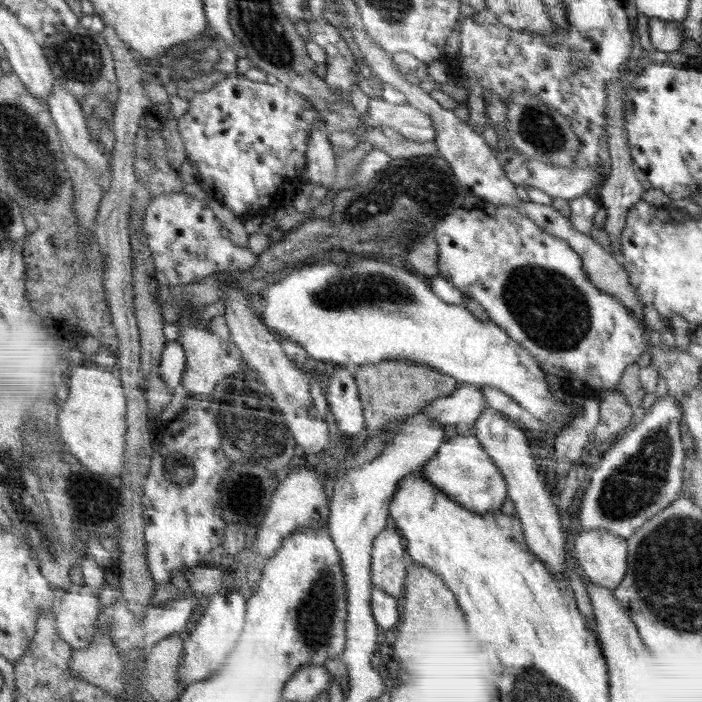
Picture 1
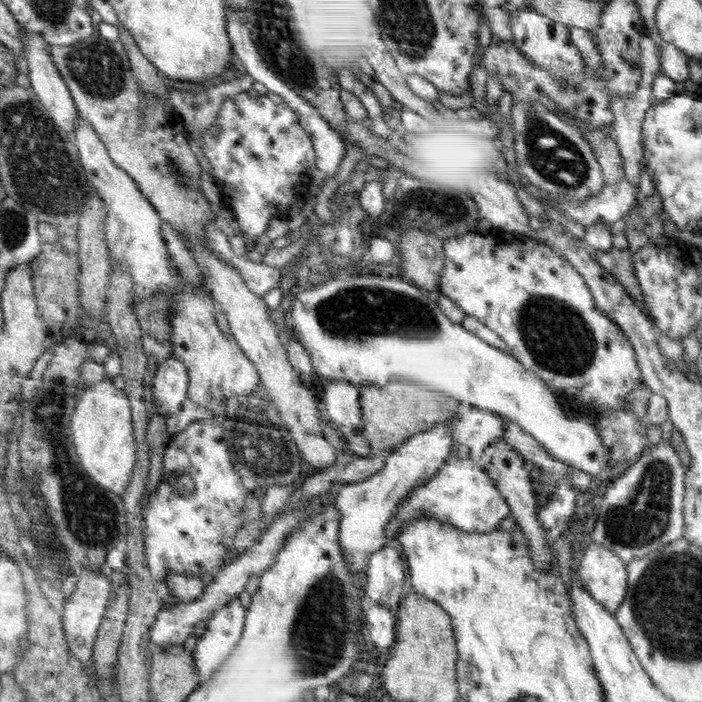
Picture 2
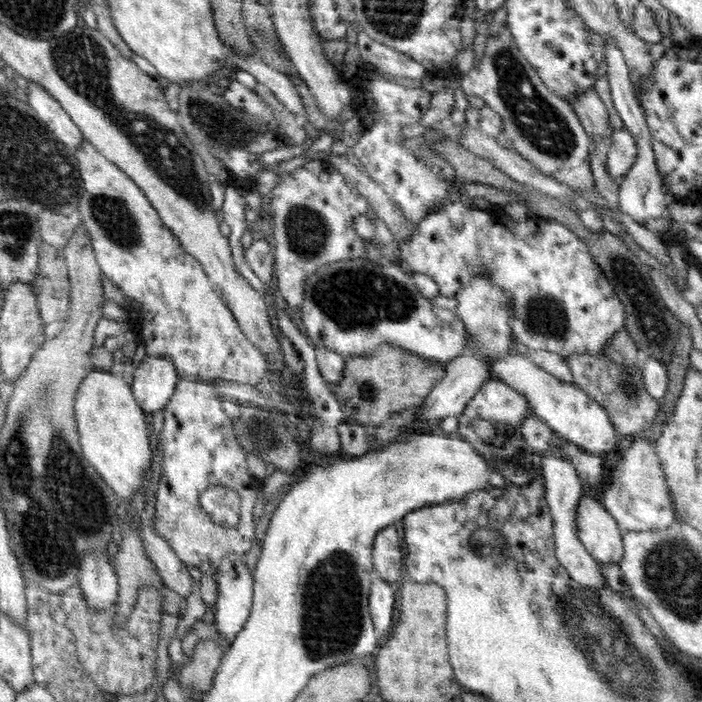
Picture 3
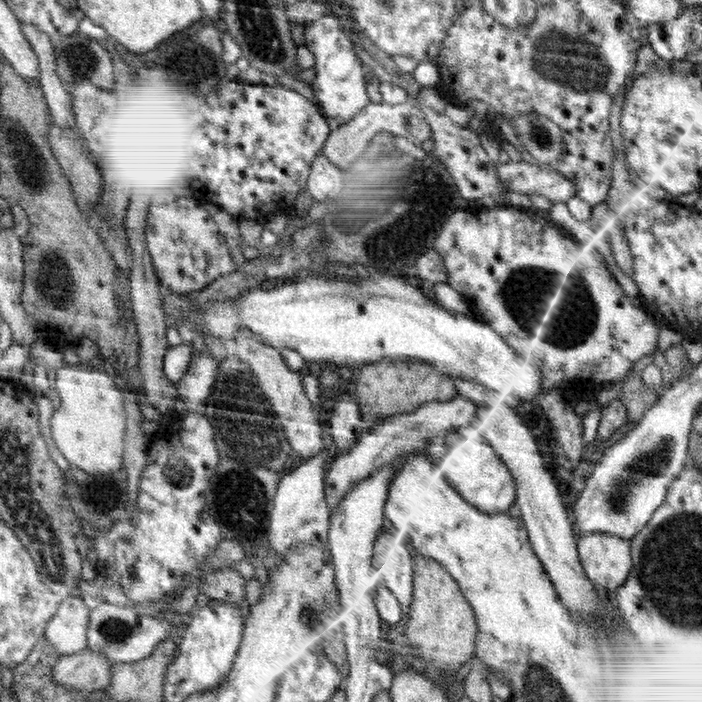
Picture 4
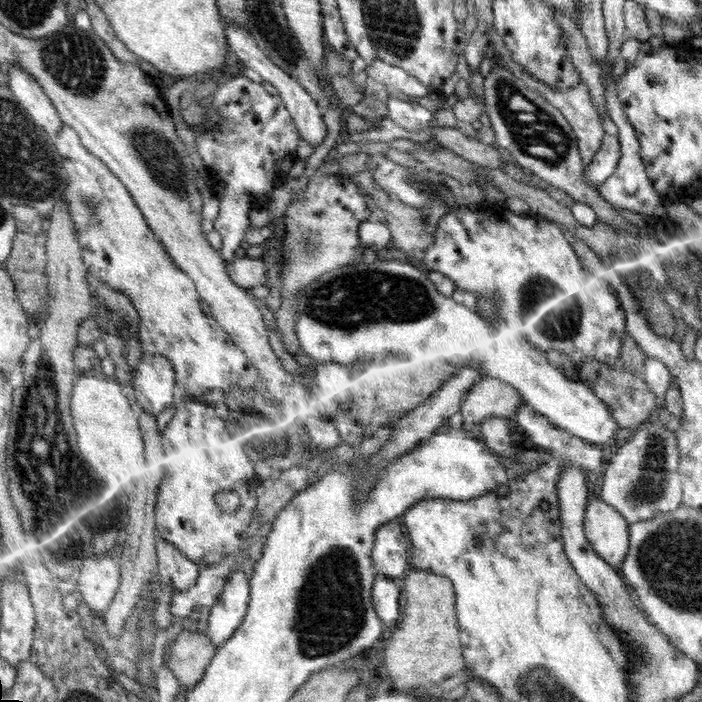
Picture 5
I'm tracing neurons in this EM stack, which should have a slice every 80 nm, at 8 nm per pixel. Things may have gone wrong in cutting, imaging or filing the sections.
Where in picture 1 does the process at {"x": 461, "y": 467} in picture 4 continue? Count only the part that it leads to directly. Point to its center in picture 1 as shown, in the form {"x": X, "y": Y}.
{"x": 463, "y": 470}

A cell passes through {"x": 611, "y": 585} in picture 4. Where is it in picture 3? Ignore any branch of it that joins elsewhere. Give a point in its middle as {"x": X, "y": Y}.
{"x": 599, "y": 532}

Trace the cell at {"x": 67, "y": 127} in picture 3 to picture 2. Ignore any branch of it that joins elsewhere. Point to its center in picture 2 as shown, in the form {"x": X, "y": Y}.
{"x": 46, "y": 82}

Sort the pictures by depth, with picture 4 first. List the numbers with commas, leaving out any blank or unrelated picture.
4, 1, 2, 5, 3

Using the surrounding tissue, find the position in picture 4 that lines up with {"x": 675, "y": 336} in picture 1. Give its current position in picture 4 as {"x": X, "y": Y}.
{"x": 678, "y": 332}

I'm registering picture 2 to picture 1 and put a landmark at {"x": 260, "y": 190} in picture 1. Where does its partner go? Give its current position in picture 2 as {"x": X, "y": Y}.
{"x": 273, "y": 206}

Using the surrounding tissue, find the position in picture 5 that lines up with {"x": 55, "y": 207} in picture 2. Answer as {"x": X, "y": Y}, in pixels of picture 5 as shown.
{"x": 29, "y": 191}

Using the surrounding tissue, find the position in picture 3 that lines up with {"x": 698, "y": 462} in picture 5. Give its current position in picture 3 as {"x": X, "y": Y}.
{"x": 690, "y": 468}

